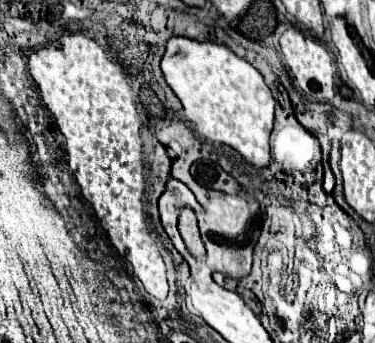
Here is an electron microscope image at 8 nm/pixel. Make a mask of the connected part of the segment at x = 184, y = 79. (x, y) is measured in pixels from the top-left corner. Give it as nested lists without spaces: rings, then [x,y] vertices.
[[[172,37],[166,43],[160,67],[166,83],[182,101],[186,119],[200,137],[236,149],[254,167],[268,167],[268,137],[274,125],[276,103],[256,67],[224,45],[188,37]]]

